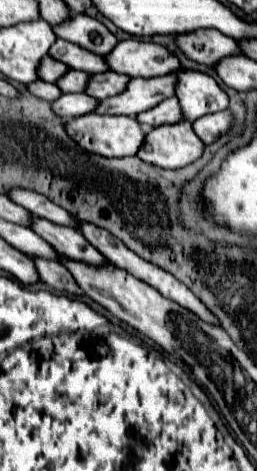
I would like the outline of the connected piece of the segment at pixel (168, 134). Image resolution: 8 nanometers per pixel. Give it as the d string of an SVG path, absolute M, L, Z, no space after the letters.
M182 120L146 132L138 158L160 168L182 168L202 156L204 144L192 132L192 124Z

